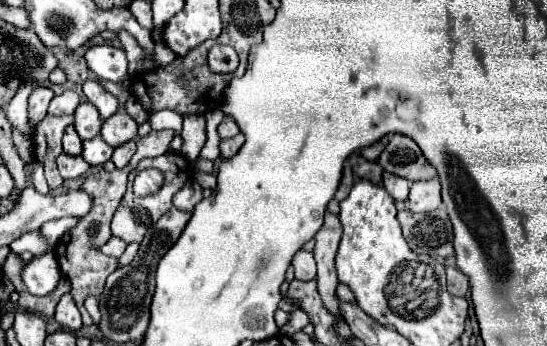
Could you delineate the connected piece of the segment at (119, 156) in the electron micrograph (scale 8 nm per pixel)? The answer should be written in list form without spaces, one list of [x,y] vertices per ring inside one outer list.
[[[127,142],[127,144],[119,146],[119,148],[115,148],[115,152],[113,152],[113,158],[111,158],[111,160],[115,162],[115,166],[117,166],[117,168],[125,168],[125,166],[129,164],[131,156],[135,154],[135,150],[137,150],[135,142]]]

